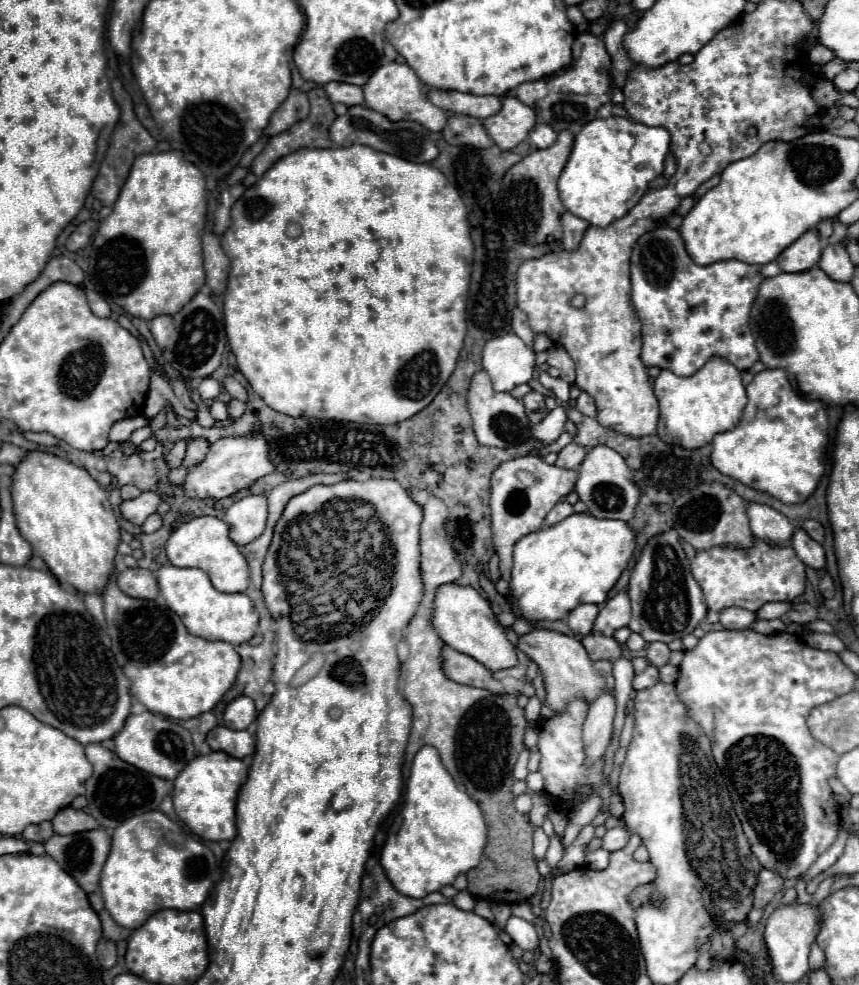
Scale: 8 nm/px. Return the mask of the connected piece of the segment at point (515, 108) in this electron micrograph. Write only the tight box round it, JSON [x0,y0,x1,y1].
[483,96,535,150]

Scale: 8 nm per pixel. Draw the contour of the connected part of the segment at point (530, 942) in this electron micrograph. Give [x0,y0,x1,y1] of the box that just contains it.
[505,916,539,950]

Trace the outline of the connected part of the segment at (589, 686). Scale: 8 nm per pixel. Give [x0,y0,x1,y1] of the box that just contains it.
[517,628,613,712]

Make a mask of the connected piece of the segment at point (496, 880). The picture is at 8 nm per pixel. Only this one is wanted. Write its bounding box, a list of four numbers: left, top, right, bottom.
[457,694,539,902]

